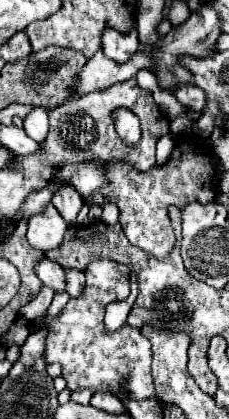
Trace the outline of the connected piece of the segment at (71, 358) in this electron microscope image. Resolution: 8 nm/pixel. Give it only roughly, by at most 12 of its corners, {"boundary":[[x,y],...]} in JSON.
{"boundary":[[100,259],[46,327],[46,363],[70,391],[156,399],[152,347],[104,309],[130,295],[128,267]]}

